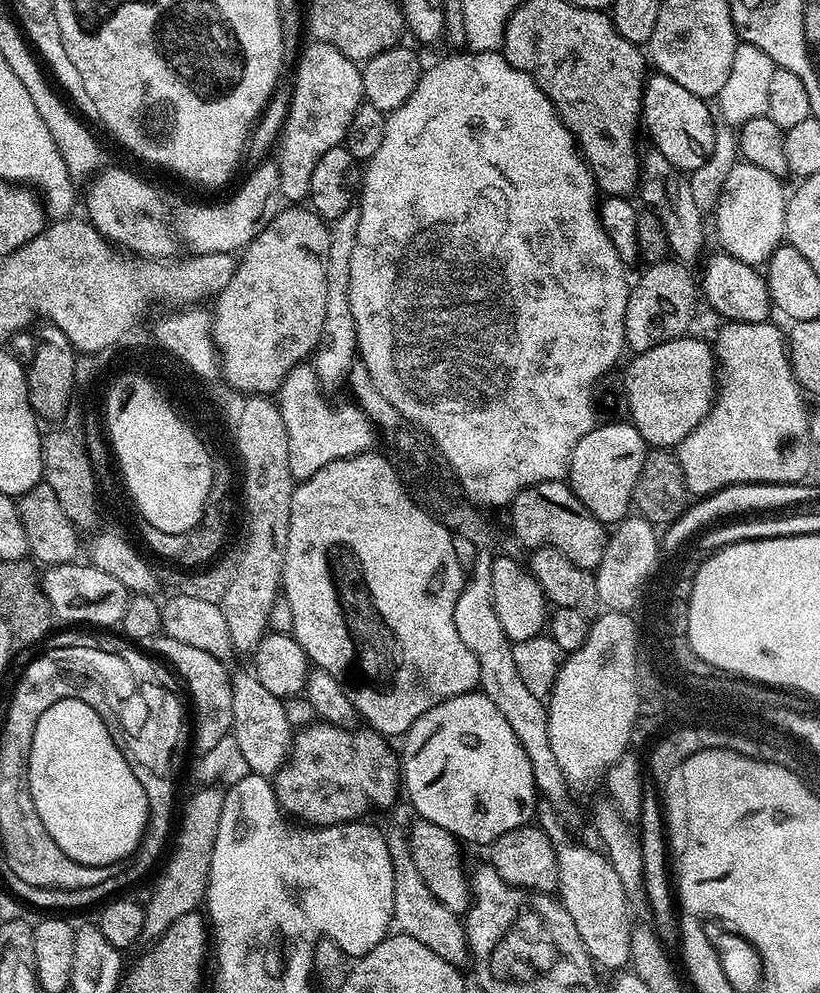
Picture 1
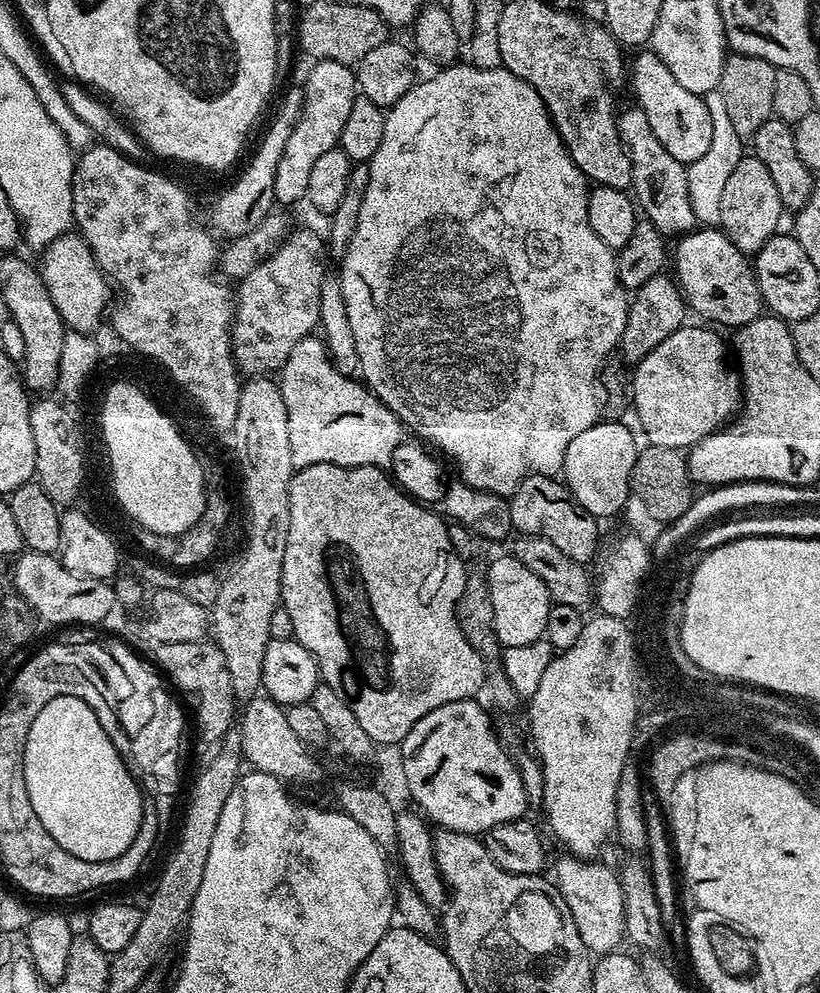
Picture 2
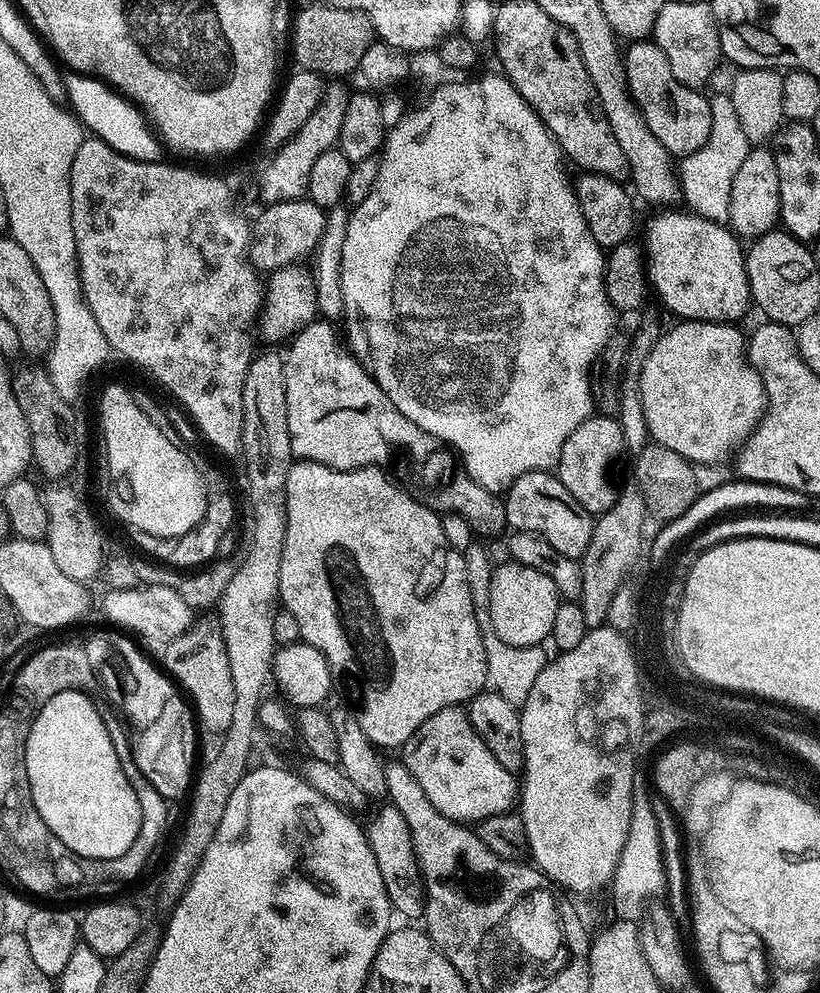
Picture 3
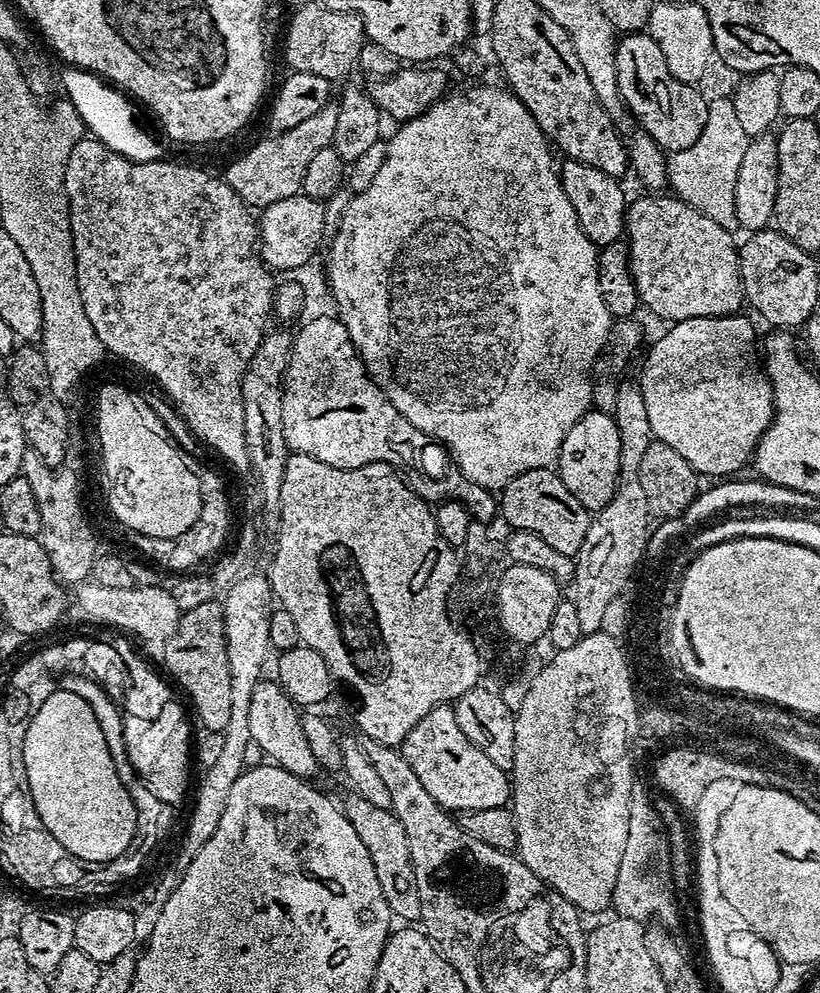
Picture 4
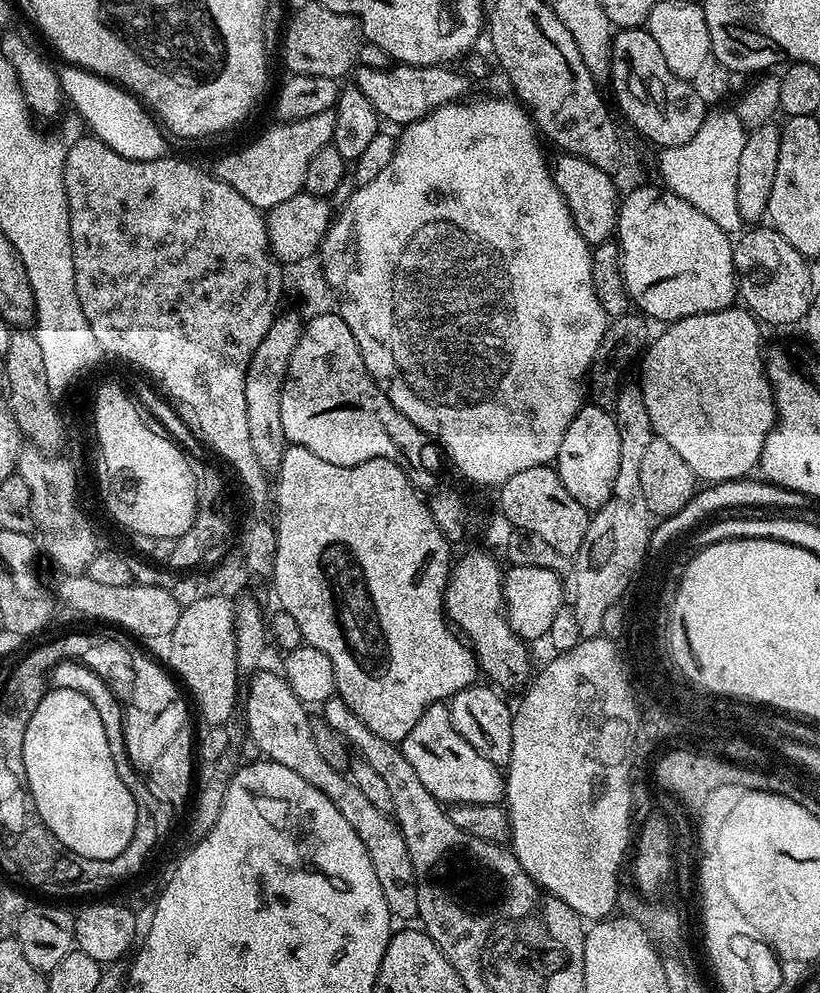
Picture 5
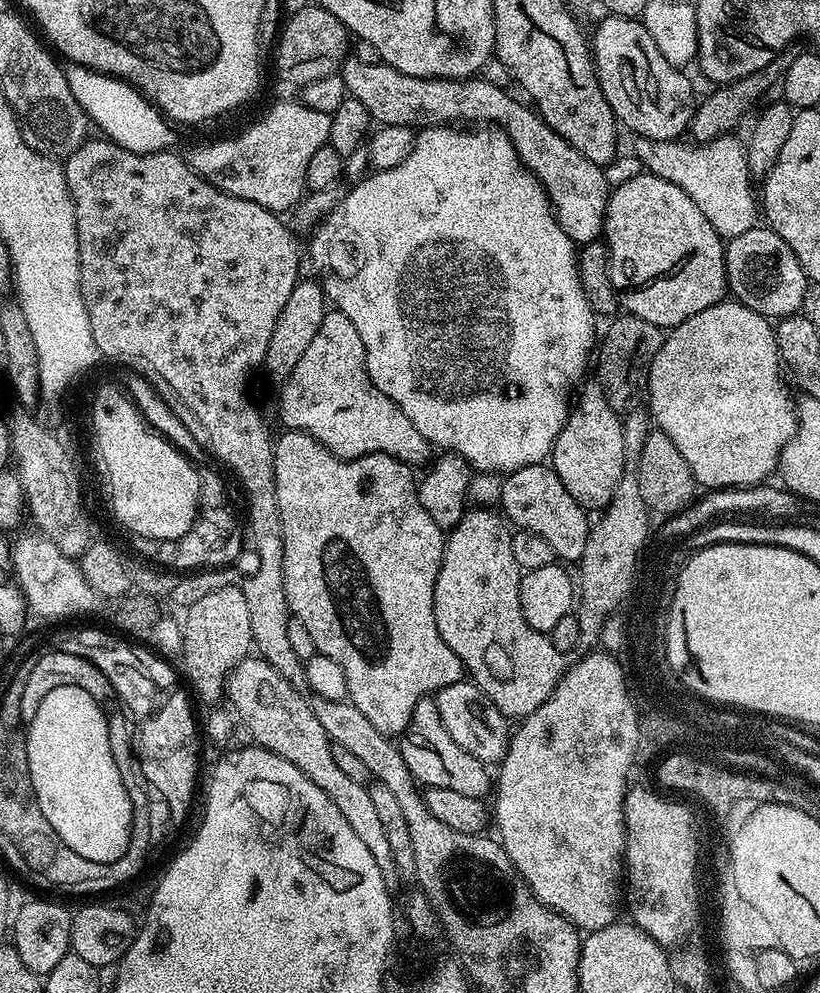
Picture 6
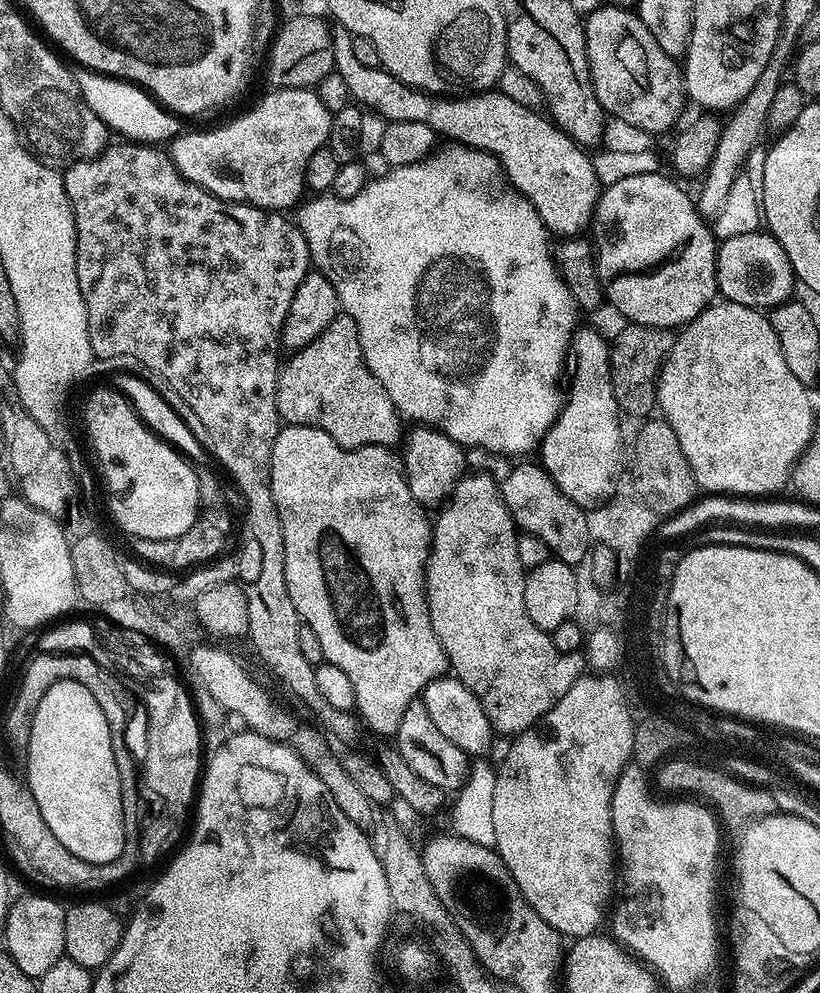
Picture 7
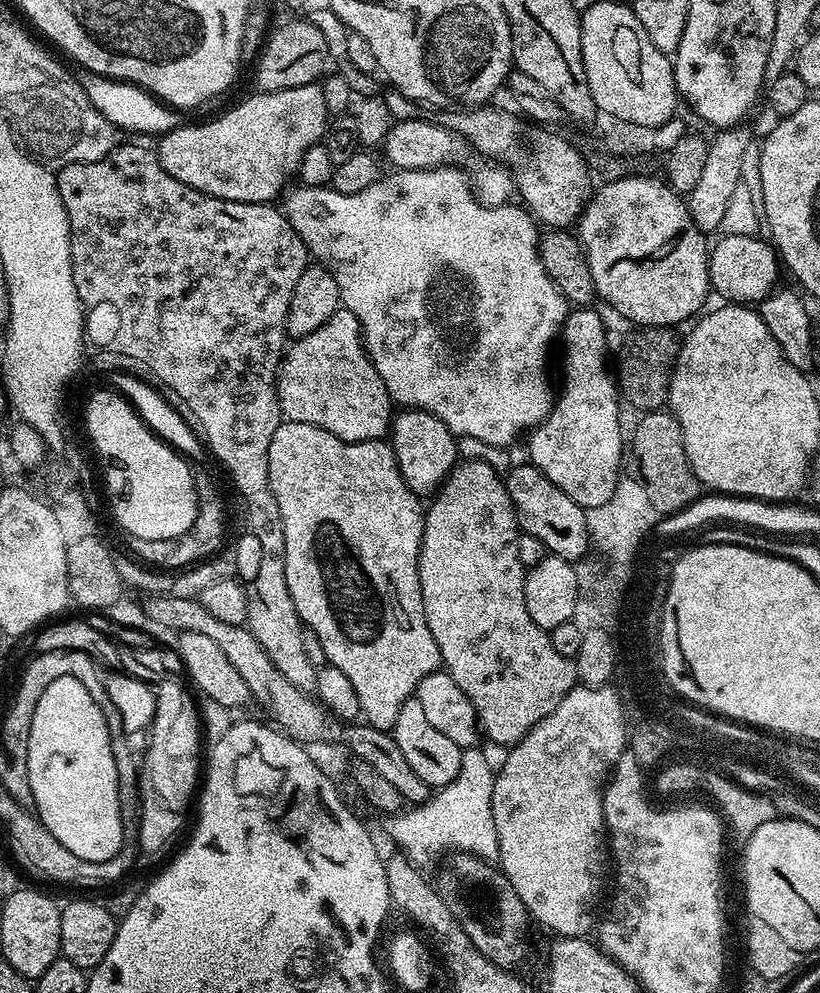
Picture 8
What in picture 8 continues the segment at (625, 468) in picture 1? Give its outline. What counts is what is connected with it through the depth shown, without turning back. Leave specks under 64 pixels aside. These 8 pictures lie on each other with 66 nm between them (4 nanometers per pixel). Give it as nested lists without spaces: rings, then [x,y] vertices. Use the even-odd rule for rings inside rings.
[[[580,306],[575,310],[569,311],[562,333],[562,344],[564,340],[564,385],[558,388],[558,395],[555,397],[552,405],[552,413],[541,424],[537,424],[527,437],[527,440],[529,439],[527,459],[535,468],[542,470],[542,474],[546,474],[546,478],[550,478],[550,482],[554,482],[554,486],[558,486],[558,490],[562,490],[562,494],[570,494],[570,498],[574,498],[574,502],[578,502],[578,506],[585,510],[593,510],[592,508],[596,508],[596,510],[603,509],[604,504],[611,500],[614,495],[615,484],[622,473],[620,455],[626,452],[626,436],[620,433],[620,408],[622,409],[622,400],[618,395],[618,384],[614,379],[613,373],[610,371],[610,364],[608,368],[608,336],[604,333],[604,320],[595,312],[596,310],[592,306]]]

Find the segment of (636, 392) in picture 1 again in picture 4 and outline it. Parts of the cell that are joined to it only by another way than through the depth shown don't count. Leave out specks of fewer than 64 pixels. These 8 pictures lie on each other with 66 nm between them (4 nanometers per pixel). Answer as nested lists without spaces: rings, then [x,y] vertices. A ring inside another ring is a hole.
[[[744,314],[715,316],[714,318],[686,318],[685,320],[675,321],[669,328],[672,329],[665,336],[660,336],[653,342],[652,349],[649,350],[648,357],[644,360],[644,373],[638,376],[643,401],[646,402],[647,417],[650,420],[652,435],[666,446],[670,446],[670,450],[678,450],[678,454],[682,454],[682,458],[686,458],[686,462],[690,462],[690,466],[701,477],[731,477],[733,474],[739,473],[736,471],[747,460],[749,463],[753,459],[756,443],[759,442],[762,434],[772,422],[774,411],[772,406],[772,385],[768,383],[768,378],[764,375],[761,365],[758,363],[758,336],[756,340],[756,332],[752,329],[751,322],[744,317]]]

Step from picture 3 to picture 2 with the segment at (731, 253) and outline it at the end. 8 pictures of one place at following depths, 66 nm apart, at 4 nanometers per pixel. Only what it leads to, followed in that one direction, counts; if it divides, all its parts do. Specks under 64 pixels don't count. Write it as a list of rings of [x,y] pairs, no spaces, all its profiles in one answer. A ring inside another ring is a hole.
[[[700,226],[679,237],[674,244],[674,264],[675,260],[674,279],[680,285],[685,305],[704,319],[701,321],[721,324],[716,325],[721,329],[735,330],[762,315],[762,301],[753,265],[719,227]]]

